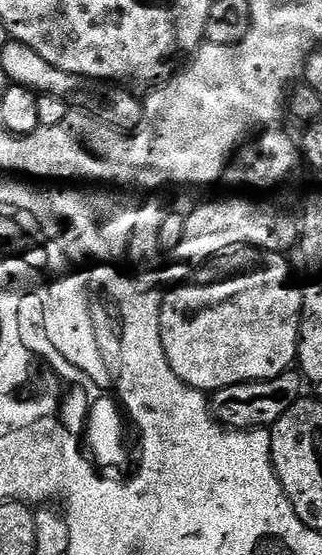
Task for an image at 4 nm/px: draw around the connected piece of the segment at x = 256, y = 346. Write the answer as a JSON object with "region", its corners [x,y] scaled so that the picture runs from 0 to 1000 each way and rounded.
{"region":[[[752,445],[652,470],[596,510],[528,519],[528,528],[503,533],[506,632],[531,668],[568,690],[671,705],[770,686],[826,686],[919,652],[941,521],[910,508],[898,467]]]}

